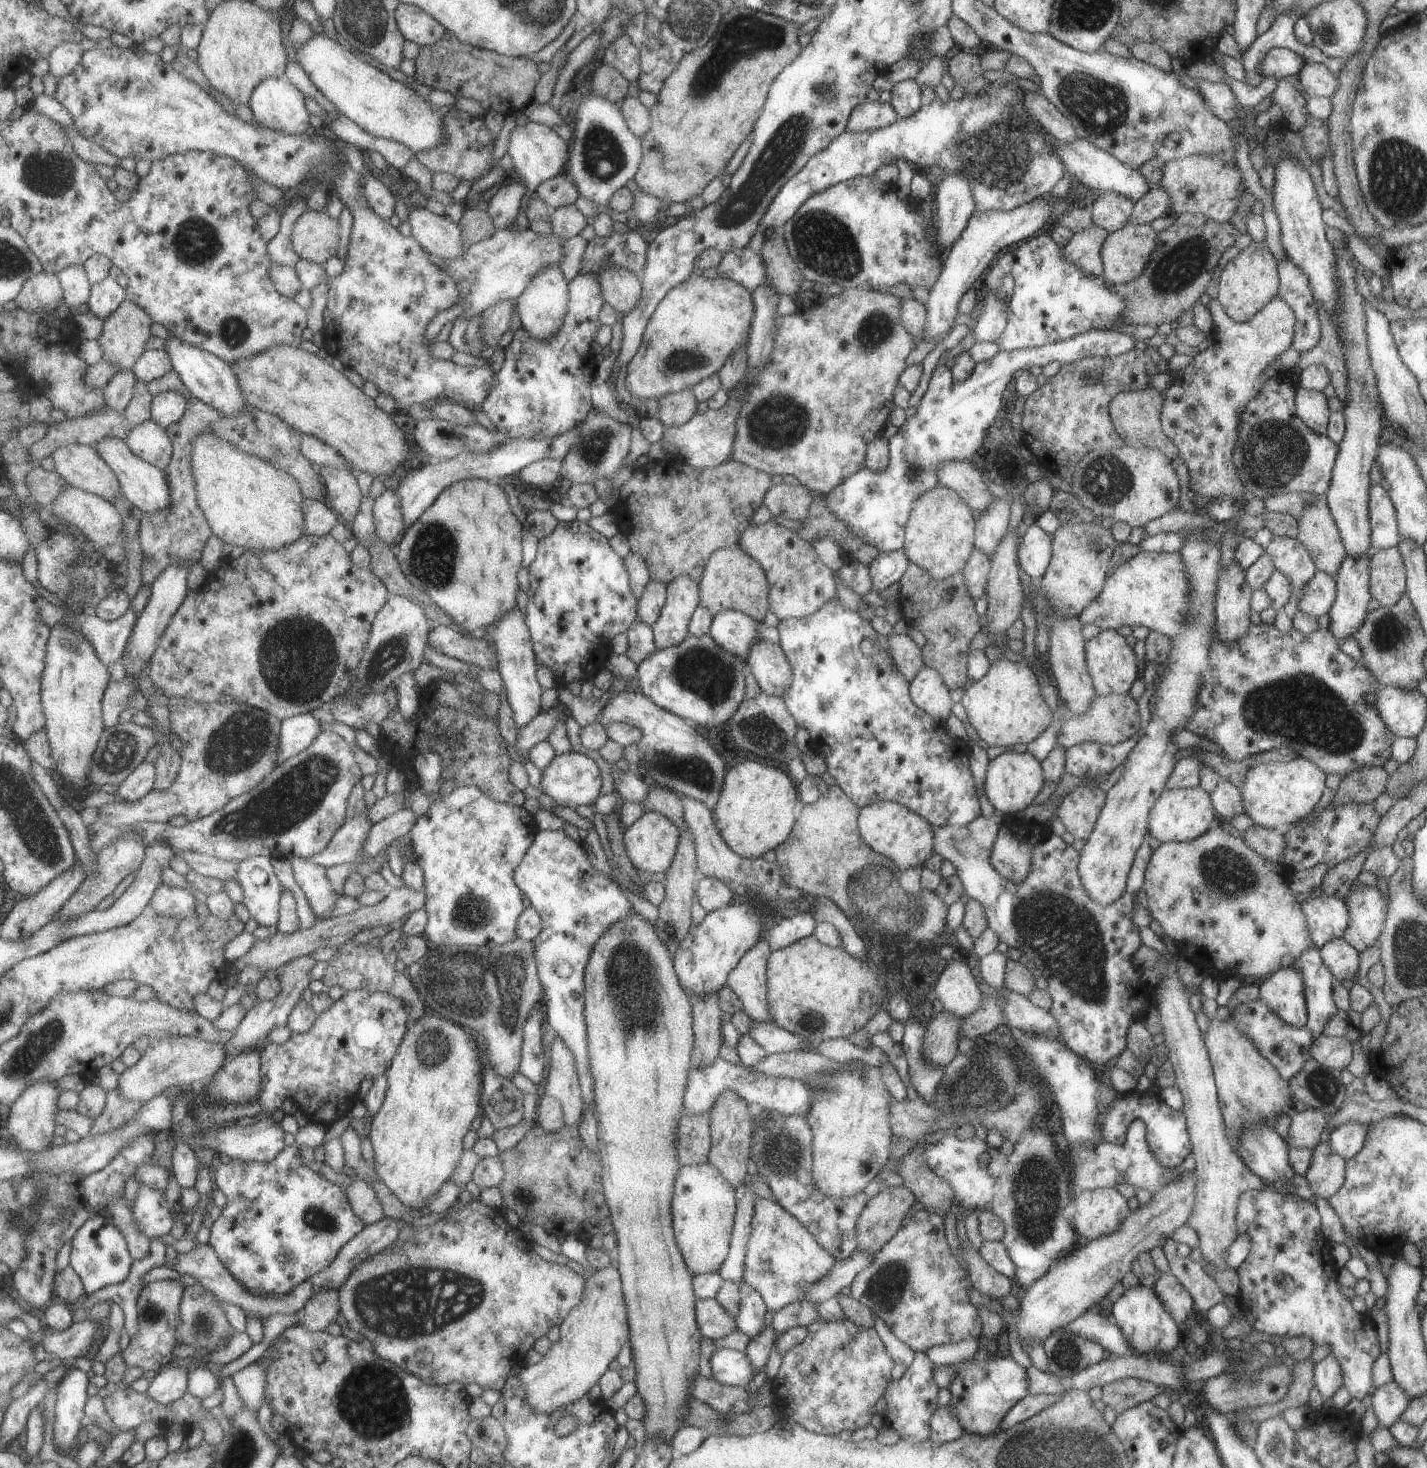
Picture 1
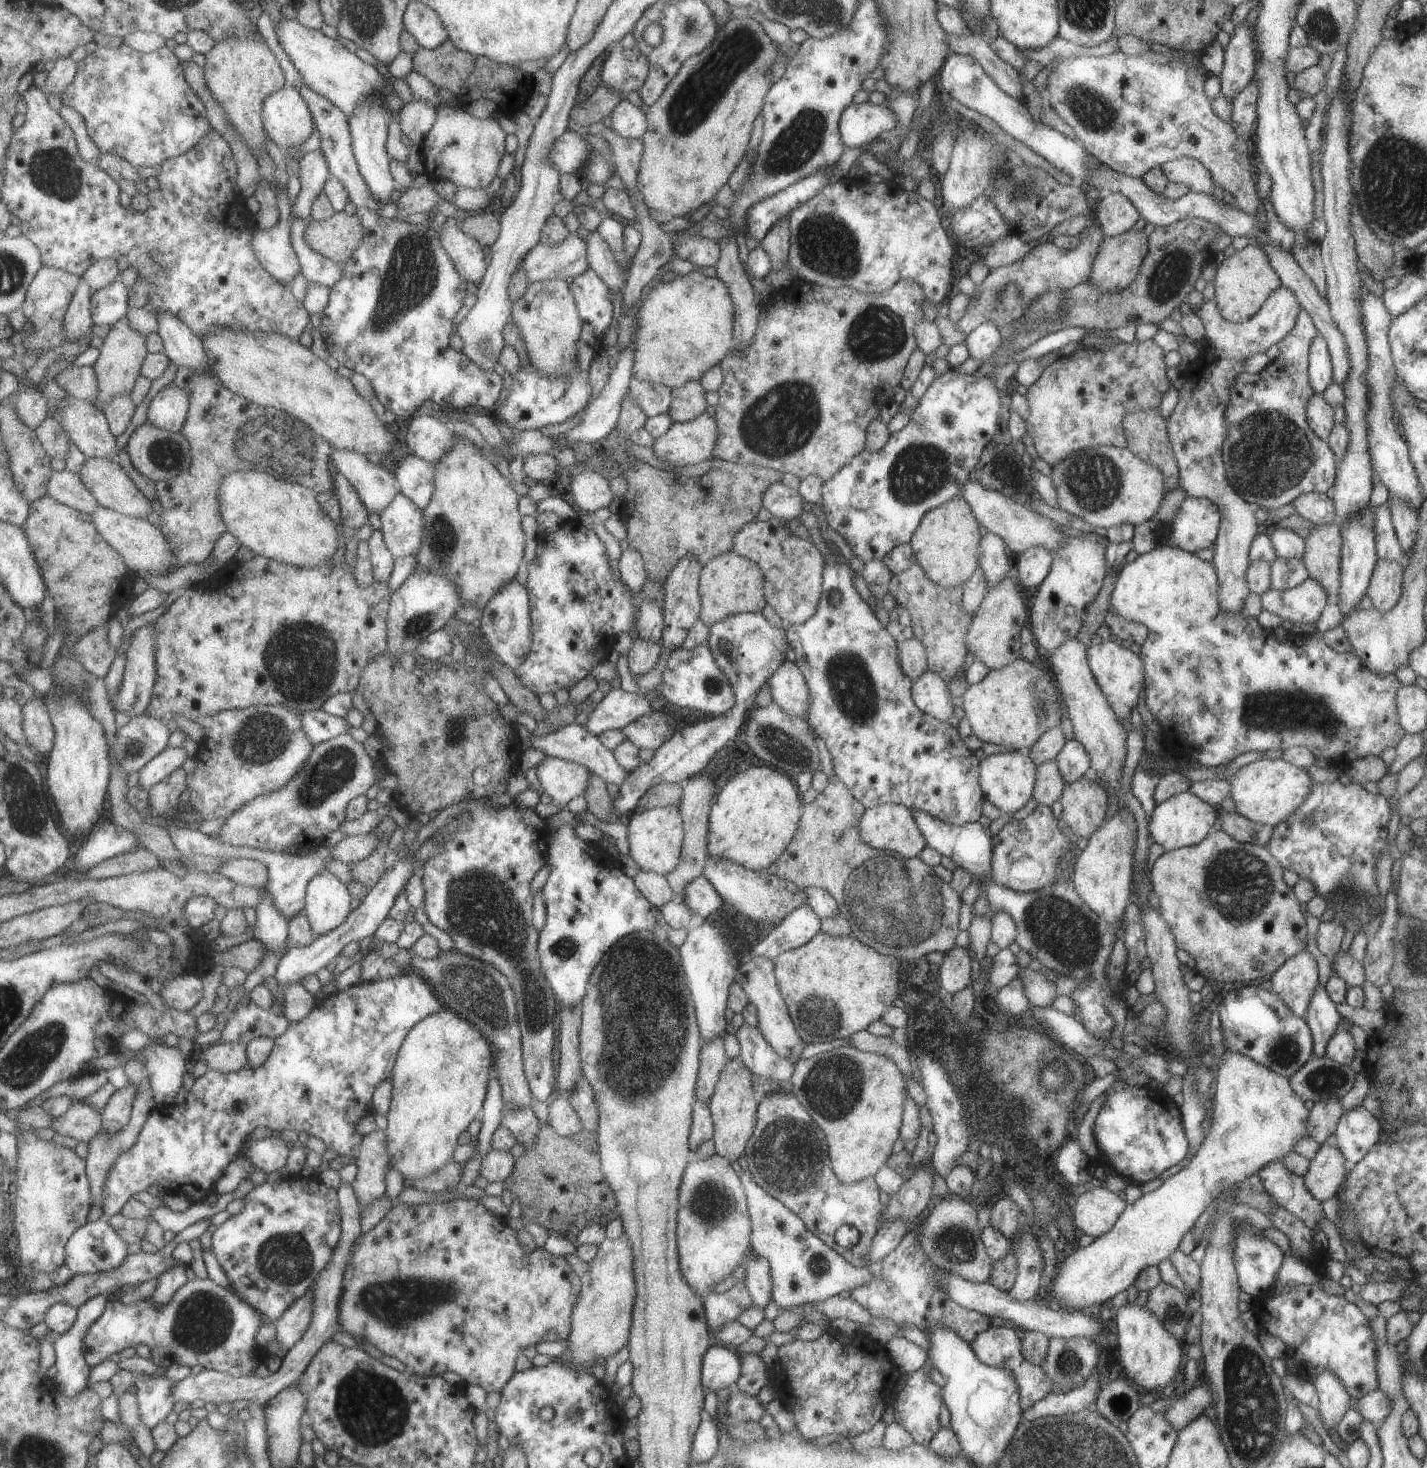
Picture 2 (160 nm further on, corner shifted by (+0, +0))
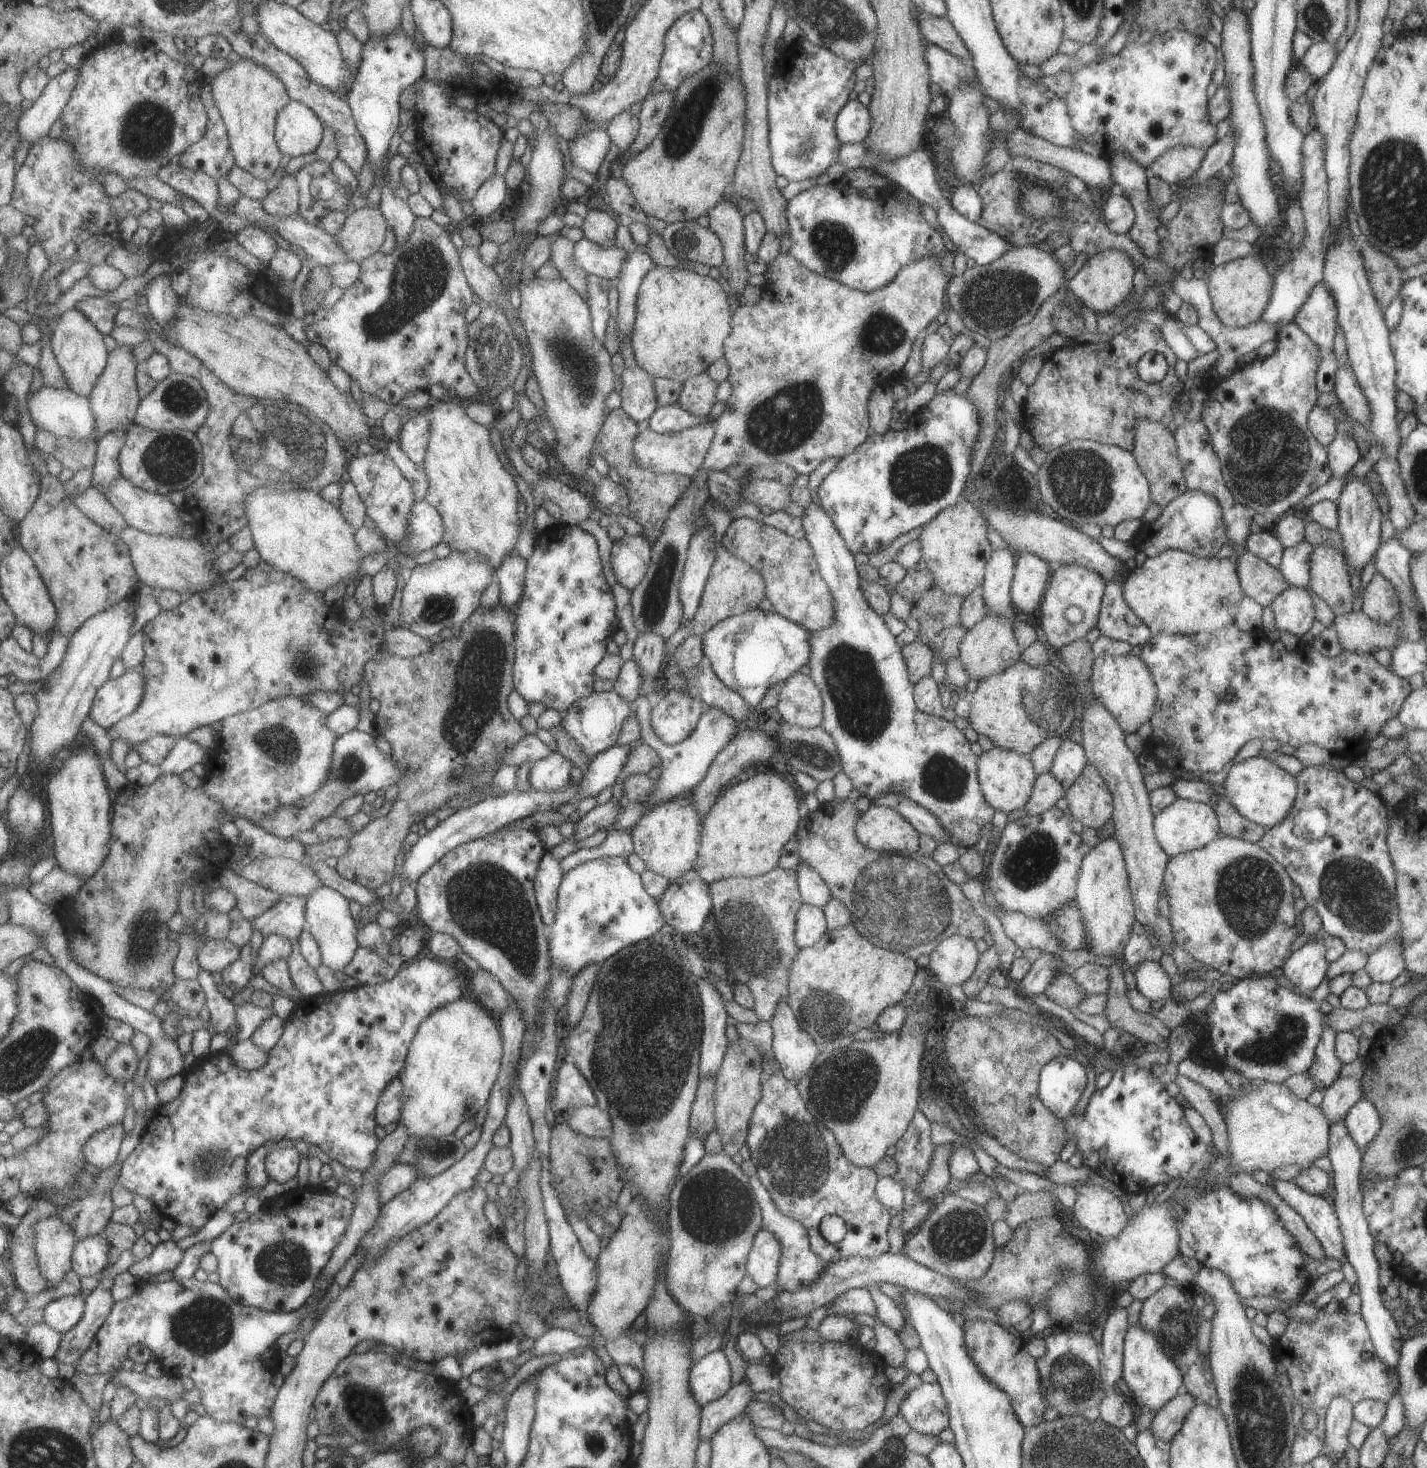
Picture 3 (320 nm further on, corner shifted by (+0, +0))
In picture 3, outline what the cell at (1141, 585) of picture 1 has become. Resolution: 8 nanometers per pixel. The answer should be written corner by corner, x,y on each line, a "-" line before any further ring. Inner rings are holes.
1175,548
1161,551
1154,557
1147,557
1141,566
1131,569
1122,586
1122,595
1126,605
1137,618
1141,619
1152,635
1157,633
1219,635
1224,627
1234,622
1237,606
1245,597
1233,559
1201,558

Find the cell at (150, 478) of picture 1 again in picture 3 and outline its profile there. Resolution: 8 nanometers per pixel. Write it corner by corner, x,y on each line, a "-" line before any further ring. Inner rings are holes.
44,385
36,393
30,394
26,408
36,428
51,431
57,438
96,438
94,436
96,420
90,397
77,394
77,391
72,391
69,388
56,389

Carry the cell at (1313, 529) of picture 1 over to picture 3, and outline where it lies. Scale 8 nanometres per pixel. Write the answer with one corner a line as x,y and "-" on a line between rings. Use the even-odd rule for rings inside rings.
1331,545
1312,548
1308,587
1333,611
1334,616
1351,611
1355,593
1349,585
1348,564

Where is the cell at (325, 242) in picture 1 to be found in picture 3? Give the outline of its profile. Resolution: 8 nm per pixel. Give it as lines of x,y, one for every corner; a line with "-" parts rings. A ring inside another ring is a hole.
363,207
348,215
344,228
336,237
350,260
362,263
383,248
387,225
388,220
380,207

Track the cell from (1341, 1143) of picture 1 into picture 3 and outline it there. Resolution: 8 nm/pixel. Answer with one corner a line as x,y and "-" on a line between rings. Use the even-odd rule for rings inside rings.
1365,1098
1359,1099
1344,1116
1349,1136
1358,1146
1360,1152
1370,1144
1375,1133
1381,1128
1381,1118
1372,1102

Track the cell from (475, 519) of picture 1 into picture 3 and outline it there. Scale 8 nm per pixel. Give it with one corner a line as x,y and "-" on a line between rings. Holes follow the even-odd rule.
445,397
428,411
427,416
432,424
432,437
429,441
428,457
424,464
430,480
430,489
428,490
426,499
437,508
441,513
441,516
444,518
444,542
449,545
450,550
458,550
459,552
474,550
480,555
483,555
486,558
486,561
489,561
493,568
498,567
498,564
501,564
503,558
505,558
505,556
515,548
515,540
517,540
517,524
519,522
519,515
515,508
517,508
517,497
520,496
520,494
517,492
517,486
513,481
513,476
507,468
505,468
505,464
503,464
503,460
501,460
501,455
498,455
497,452
493,450
493,444
491,444
491,438
489,438
489,430
487,430
485,426
475,423
471,418
469,418
469,416
467,416
465,413
465,404
461,404
451,398

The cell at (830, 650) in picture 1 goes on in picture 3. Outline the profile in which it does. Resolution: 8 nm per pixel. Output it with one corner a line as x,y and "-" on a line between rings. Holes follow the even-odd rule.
811,501
808,506
803,509
801,520
805,533
804,538
811,545
814,559
818,564
819,574
825,581
825,584
829,587
832,596
834,621
825,629
810,632
810,655
808,658
808,665
810,668
810,677
813,679
815,686
819,689
823,703
820,727
833,739
838,752
838,757
842,764
842,771
846,774
849,780
851,780
852,788
858,790
859,794
866,796
869,800
871,797
878,797
879,795
887,793
900,794
933,814
944,830
956,841
956,844
959,845
959,847
965,849
975,845
975,842
981,840
981,828
987,826
989,822
991,823
991,816
993,816
994,812
994,808
991,808
985,802
980,791
976,775
976,762
978,761
978,756
971,751
971,748
969,747
970,742
965,739
965,735
963,735
952,722
947,722
945,719
933,715
926,715
920,710
917,710
912,695
913,685
909,682
908,672
900,646
895,643
895,637
888,631
882,616
879,616
874,610
871,610
867,602
865,602
865,599
861,594
861,589
859,588
861,579
857,575
857,570
855,569
857,564
853,561
853,555
847,550
845,541
837,532
833,521
828,517
825,509
822,509
822,506
819,503
816,504

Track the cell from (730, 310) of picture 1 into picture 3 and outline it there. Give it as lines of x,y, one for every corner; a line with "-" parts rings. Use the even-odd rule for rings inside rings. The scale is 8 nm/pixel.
655,265
641,279
636,292
636,319
630,334
636,365
652,377
665,377
680,383
701,374
723,354
723,341
730,329
732,309
727,304
725,285
683,267

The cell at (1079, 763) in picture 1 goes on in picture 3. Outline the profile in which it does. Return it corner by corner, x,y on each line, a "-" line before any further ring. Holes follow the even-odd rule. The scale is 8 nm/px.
1063,738
1055,752
1049,772
1066,791
1075,782
1078,774
1087,764
1084,750
1079,744

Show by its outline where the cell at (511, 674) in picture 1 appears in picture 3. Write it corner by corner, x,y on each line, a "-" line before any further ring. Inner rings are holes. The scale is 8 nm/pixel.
513,549
495,570
495,581
499,587
499,603
505,605
512,613
516,610
516,604
521,600
524,589
524,574
526,560

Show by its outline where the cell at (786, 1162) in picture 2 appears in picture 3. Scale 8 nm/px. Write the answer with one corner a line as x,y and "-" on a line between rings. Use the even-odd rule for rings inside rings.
780,1072
771,1075
760,1087
761,1098
753,1107
749,1119
746,1144
750,1151
750,1161
756,1168
755,1176
769,1193
777,1210
804,1226
810,1249
826,1263
855,1255
871,1258
887,1252
887,1226
890,1216
875,1196
874,1186
878,1179
875,1171
871,1167
852,1165
845,1158
834,1134
815,1120
814,1115
806,1109
796,1084
789,1082
-
825,1214
835,1214
843,1220
846,1233
841,1241
829,1243
821,1237
819,1221

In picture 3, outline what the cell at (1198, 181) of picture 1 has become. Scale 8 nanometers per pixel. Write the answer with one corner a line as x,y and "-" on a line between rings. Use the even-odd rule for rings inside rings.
1177,145
1160,154
1147,166
1149,175
1155,175
1175,190
1178,181
1185,181
1200,167
1205,151
1189,145

